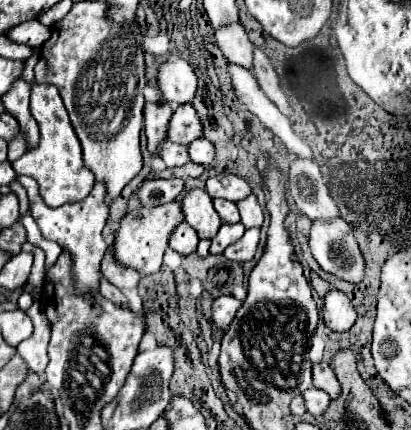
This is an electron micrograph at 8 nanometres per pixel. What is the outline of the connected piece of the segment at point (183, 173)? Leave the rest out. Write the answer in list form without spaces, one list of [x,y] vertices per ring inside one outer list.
[[[188,162],[188,164],[184,164],[184,166],[180,166],[180,168],[172,168],[172,178],[196,178],[196,176],[200,176],[204,172],[204,166],[200,166],[200,164],[194,164],[194,162]]]

